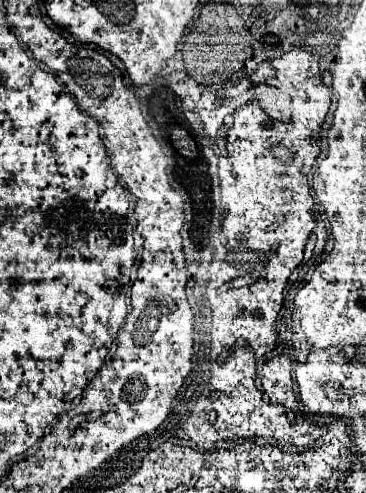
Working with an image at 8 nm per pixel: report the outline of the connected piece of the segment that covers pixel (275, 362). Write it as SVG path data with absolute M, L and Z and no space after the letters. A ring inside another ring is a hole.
M286 352L276 354L261 365L259 376L263 390L268 394L271 403L279 405L279 399L289 397L293 391L291 360Z

